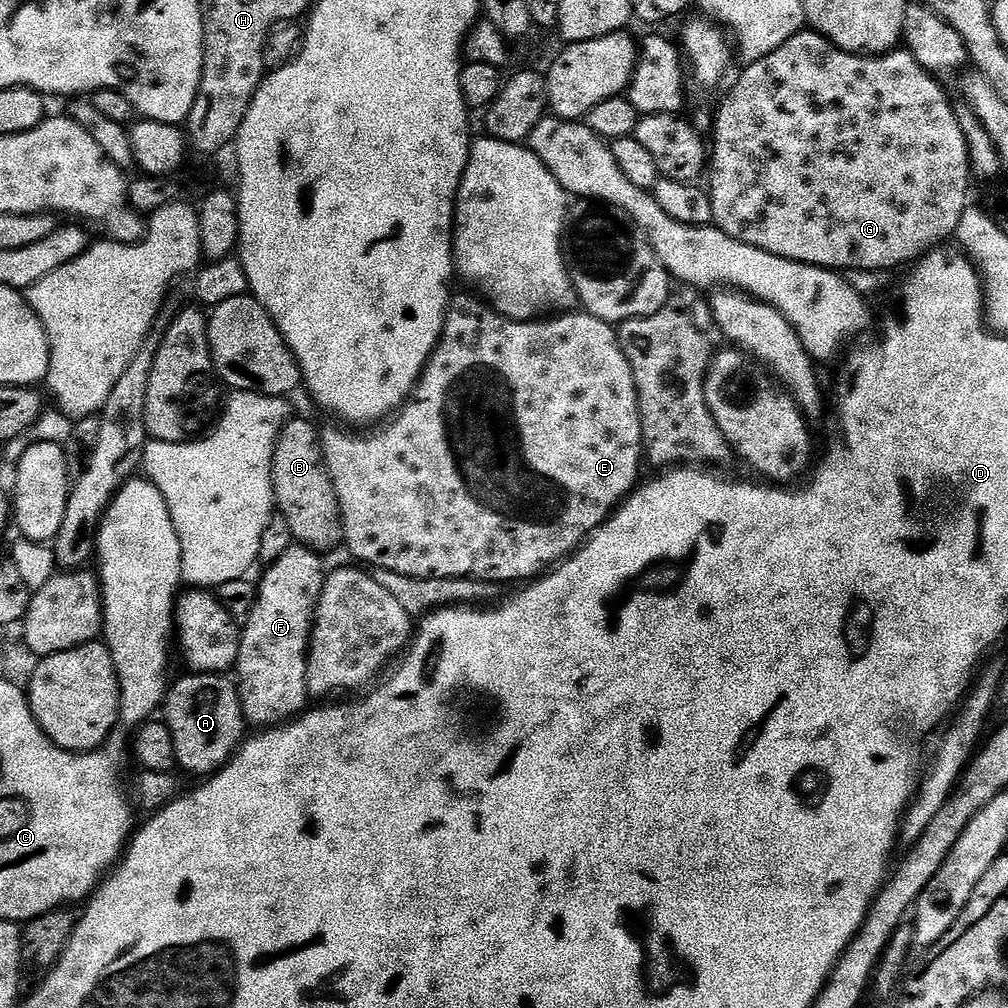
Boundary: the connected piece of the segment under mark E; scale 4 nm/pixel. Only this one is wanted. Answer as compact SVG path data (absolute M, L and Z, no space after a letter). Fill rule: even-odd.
M453 295L449 299L440 340L424 373L412 389L412 395L405 400L398 415L380 426L385 428L372 430L377 432L369 436L355 436L352 430L339 432L336 428L323 429L320 432L320 449L340 503L340 517L344 523L343 543L346 548L348 544L352 551L356 559L353 561L364 566L372 564L373 569L390 570L394 574L406 574L406 578L419 580L458 578L482 580L489 585L508 584L511 580L528 582L549 571L561 560L568 559L587 537L608 521L608 517L637 487L641 479L640 460L642 464L644 450L640 395L630 370L630 362L626 362L626 354L622 354L620 337L613 325L583 310L560 314L555 318L511 320L495 312L475 295L467 295Z

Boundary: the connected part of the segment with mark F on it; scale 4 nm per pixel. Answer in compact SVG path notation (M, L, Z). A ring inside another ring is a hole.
M293 546L278 558L278 562L263 569L264 577L258 580L256 601L249 610L239 633L239 648L234 665L235 679L238 681L240 705L244 719L253 729L267 730L283 726L289 720L295 720L309 707L308 683L308 649L312 639L312 620L316 617L316 603L322 594L326 567L319 555L303 546Z

